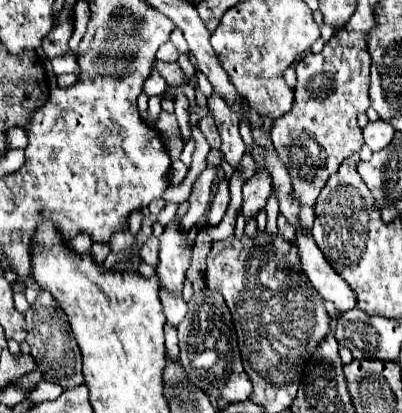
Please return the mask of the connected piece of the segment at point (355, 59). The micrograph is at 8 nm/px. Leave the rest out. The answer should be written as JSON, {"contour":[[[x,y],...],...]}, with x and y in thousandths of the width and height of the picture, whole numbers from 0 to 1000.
{"contour":[[[846,70],[831,80],[826,99],[801,128],[766,128],[736,157],[736,211],[731,211],[731,249],[711,283],[687,288],[677,312],[677,346],[697,385],[706,390],[721,429],[726,429],[726,477],[736,477],[741,496],[781,496],[791,467],[811,448],[816,429],[841,414],[846,395],[896,366],[905,351],[900,312],[886,303],[891,274],[905,274],[920,259],[915,206],[920,206],[920,138],[910,80],[900,75],[861,75]]]}

